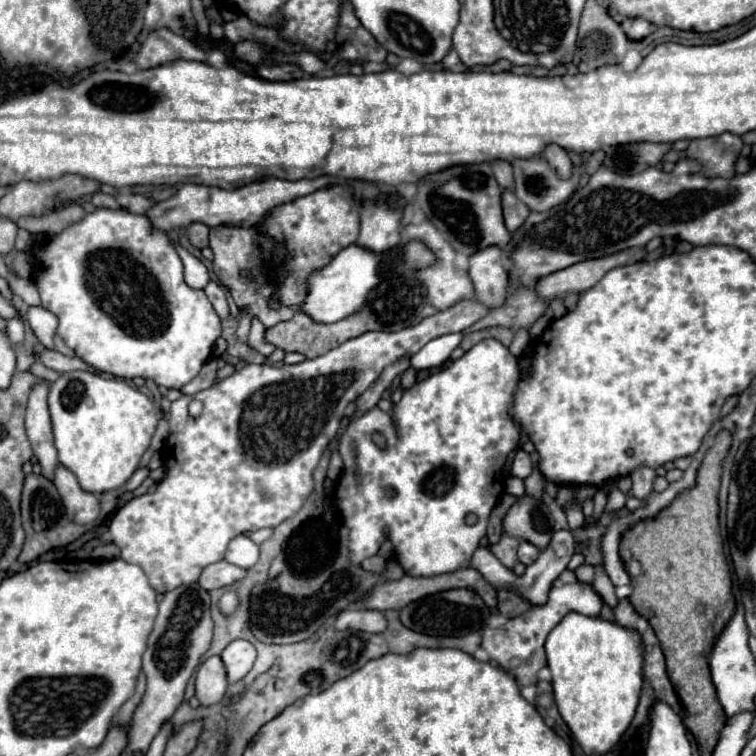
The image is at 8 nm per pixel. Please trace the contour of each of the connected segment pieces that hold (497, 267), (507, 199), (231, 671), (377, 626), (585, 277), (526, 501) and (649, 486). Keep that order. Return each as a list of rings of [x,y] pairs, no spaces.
[[[491,245],[469,257],[469,277],[475,285],[475,295],[489,307],[503,305],[507,297],[507,271],[501,263],[501,249]]]
[[[503,191],[501,195],[501,205],[503,205],[503,219],[505,219],[505,227],[509,231],[515,231],[523,225],[523,221],[529,215],[529,209],[525,203],[517,201],[517,197],[511,191]]]
[[[237,639],[237,641],[229,643],[221,653],[225,671],[227,671],[227,679],[231,683],[243,679],[251,671],[255,657],[257,657],[257,653],[255,653],[255,647],[251,641]]]
[[[345,609],[333,621],[335,631],[355,629],[367,633],[381,633],[387,627],[387,621],[381,611],[375,609]]]
[[[633,247],[633,249],[623,249],[613,255],[605,255],[599,259],[587,259],[581,263],[575,263],[567,269],[555,271],[549,277],[543,277],[537,285],[535,291],[545,297],[565,297],[567,293],[583,293],[591,289],[607,271],[621,267],[621,265],[631,265],[641,259],[645,259],[647,251],[643,247]]]
[[[523,495],[521,499],[517,499],[503,519],[503,529],[507,535],[525,539],[541,551],[547,549],[553,537],[553,531],[555,531],[553,525],[555,521],[549,509],[541,501],[529,495]]]
[[[647,467],[631,473],[633,487],[631,487],[629,495],[639,497],[639,499],[647,499],[653,493],[653,481],[655,481],[655,477],[657,477],[657,473],[653,469],[647,469]]]

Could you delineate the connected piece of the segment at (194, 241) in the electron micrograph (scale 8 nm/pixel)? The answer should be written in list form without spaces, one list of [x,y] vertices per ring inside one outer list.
[[[193,223],[193,225],[189,225],[189,227],[185,229],[185,237],[187,237],[189,243],[191,243],[193,247],[197,247],[197,249],[207,247],[207,243],[209,243],[207,233],[209,233],[209,227],[203,225],[203,223]]]

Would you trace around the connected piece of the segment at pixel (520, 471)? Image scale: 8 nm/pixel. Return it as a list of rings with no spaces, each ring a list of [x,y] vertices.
[[[519,449],[519,451],[515,453],[513,465],[511,465],[511,475],[519,477],[519,479],[525,479],[525,477],[529,477],[529,475],[531,475],[531,471],[533,471],[531,457],[529,457],[523,449]]]

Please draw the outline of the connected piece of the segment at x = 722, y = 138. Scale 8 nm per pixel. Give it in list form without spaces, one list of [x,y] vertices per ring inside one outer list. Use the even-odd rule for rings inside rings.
[[[723,133],[717,137],[705,137],[705,139],[693,139],[687,147],[687,157],[693,157],[701,161],[703,173],[713,177],[733,177],[735,175],[735,159],[739,157],[739,151],[743,147],[743,141],[739,135]]]

